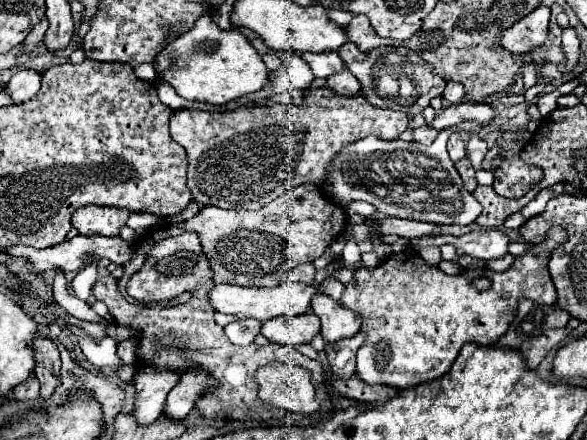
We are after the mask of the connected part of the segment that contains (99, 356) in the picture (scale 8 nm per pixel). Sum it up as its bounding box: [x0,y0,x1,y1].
[72,325,118,367]

